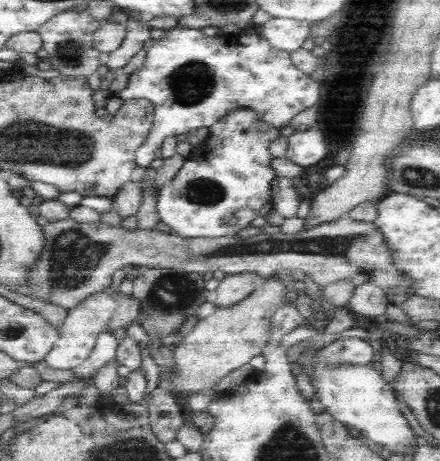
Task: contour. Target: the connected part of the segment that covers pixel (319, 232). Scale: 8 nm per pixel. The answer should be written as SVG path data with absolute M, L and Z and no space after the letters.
M346 214L338 220L316 225L316 228L302 229L291 235L280 231L273 235L260 233L248 238L234 235L185 239L152 229L128 232L120 226L108 226L103 222L100 222L100 226L88 226L70 218L44 225L42 231L45 242L41 256L28 270L28 280L17 285L16 290L67 310L79 306L84 299L100 291L106 291L110 286L110 276L116 270L122 270L124 264L135 268L145 266L148 269L171 269L201 275L217 270L227 275L256 272L264 279L280 269L302 270L322 289L340 280L351 282L354 288L371 282L387 298L391 297L390 303L394 306L400 306L410 297L409 291L402 285L400 271L393 267L393 256L385 246L380 229L374 222L352 220Z

